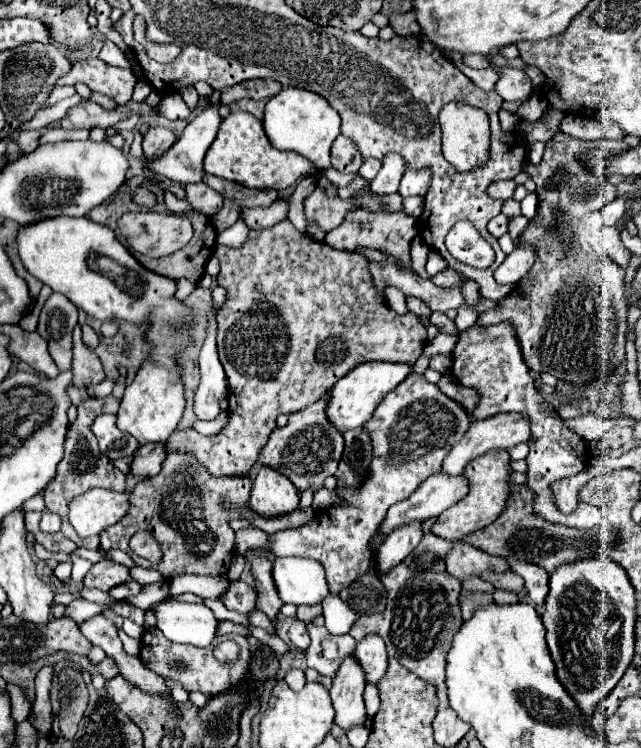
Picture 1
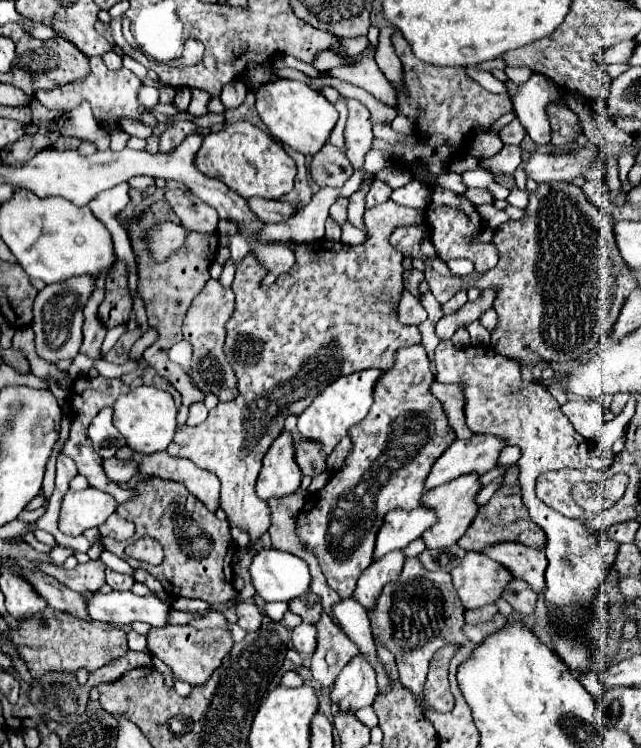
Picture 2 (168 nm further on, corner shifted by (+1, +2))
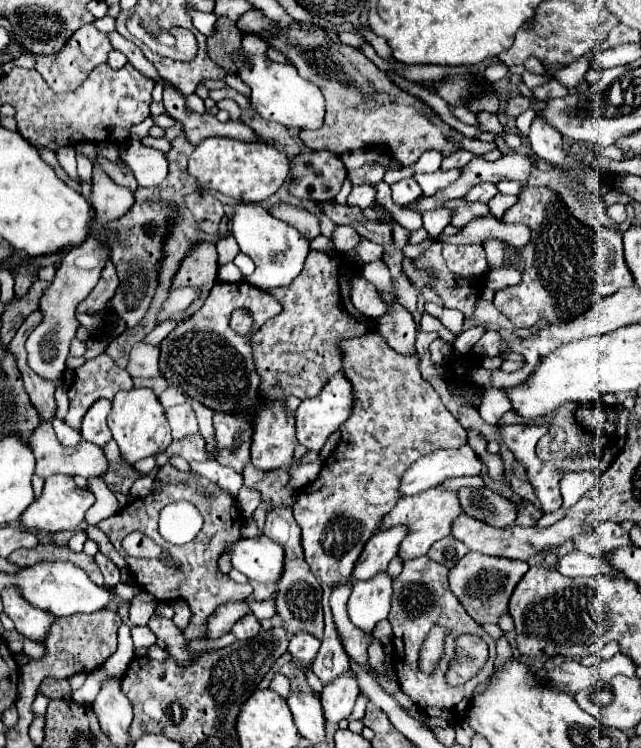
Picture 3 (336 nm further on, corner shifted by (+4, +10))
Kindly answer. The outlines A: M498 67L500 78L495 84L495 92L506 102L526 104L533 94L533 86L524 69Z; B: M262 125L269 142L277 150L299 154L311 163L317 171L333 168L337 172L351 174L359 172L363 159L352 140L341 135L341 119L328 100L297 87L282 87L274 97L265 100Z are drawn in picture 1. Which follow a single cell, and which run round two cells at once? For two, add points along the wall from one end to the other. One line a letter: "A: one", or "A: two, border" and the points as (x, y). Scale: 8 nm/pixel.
A: one
B: two, border (340, 135), (333, 140), (329, 148), (331, 166)

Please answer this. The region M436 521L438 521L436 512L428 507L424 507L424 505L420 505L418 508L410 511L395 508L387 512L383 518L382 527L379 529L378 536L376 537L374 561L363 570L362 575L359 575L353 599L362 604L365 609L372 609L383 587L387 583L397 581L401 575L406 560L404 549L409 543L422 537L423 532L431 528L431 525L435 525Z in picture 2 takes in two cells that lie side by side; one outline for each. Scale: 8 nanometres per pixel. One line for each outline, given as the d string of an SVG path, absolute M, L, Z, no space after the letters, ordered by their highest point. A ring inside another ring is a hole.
M424 505L414 510L395 508L383 518L381 529L376 537L374 559L380 559L388 552L405 549L409 543L422 537L423 532L435 525L436 512Z
M404 549L388 552L380 559L374 559L372 564L363 570L362 575L359 575L353 599L365 609L372 609L383 587L398 580L405 560Z

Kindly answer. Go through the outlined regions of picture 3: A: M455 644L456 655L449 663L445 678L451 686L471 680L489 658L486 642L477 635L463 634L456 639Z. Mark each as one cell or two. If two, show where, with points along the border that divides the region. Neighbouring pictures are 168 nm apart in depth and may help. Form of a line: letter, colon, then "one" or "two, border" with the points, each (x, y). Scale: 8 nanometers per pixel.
A: one

